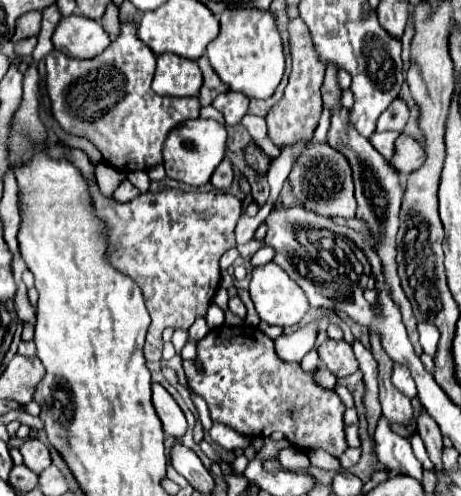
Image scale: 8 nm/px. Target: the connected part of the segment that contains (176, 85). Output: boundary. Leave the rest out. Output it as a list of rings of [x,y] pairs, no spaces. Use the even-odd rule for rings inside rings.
[[[177,54],[157,56],[157,70],[153,78],[153,90],[161,96],[197,96],[203,84],[201,70],[195,60],[181,58]]]

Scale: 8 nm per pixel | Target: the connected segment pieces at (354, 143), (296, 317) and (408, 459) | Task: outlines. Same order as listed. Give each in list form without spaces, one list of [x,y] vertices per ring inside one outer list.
[[[327,64],[327,72],[325,72],[325,82],[321,86],[321,94],[323,94],[323,108],[331,110],[331,128],[327,134],[327,144],[341,152],[351,170],[353,170],[353,182],[355,182],[355,198],[357,198],[357,218],[363,218],[365,222],[369,222],[369,230],[373,230],[373,234],[377,234],[377,256],[381,258],[383,264],[383,274],[385,274],[385,282],[389,286],[389,290],[393,290],[393,300],[397,302],[405,328],[407,328],[407,336],[411,340],[411,344],[419,344],[419,336],[417,336],[417,320],[413,316],[411,304],[405,298],[405,294],[401,292],[401,284],[397,278],[397,262],[395,262],[395,234],[399,228],[399,210],[401,210],[401,198],[403,198],[403,186],[399,180],[397,170],[389,164],[389,160],[385,160],[369,142],[369,138],[361,136],[355,126],[349,120],[349,110],[341,108],[339,100],[341,100],[341,88],[337,82],[337,72],[339,68],[335,64]]]
[[[273,262],[253,268],[249,292],[251,292],[251,300],[255,304],[259,318],[265,320],[267,324],[273,324],[273,326],[289,328],[289,326],[297,324],[309,310],[309,300],[307,300],[305,292],[289,278],[289,274],[285,270],[281,270],[281,266],[273,264]]]
[[[381,416],[379,426],[375,430],[375,442],[377,442],[379,462],[391,474],[409,474],[411,478],[421,480],[423,468],[421,468],[421,462],[413,456],[409,440],[395,434],[391,430],[391,422],[385,416]]]

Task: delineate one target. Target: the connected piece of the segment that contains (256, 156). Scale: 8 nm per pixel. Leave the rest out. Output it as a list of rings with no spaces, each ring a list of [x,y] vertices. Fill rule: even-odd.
[[[249,146],[247,148],[247,162],[257,170],[257,172],[261,172],[261,174],[265,174],[265,170],[269,168],[269,164],[271,164],[271,158],[259,148],[259,146]]]

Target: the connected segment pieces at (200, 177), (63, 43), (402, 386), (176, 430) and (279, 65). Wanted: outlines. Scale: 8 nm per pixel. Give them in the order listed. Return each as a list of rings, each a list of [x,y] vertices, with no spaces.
[[[195,118],[195,120],[183,122],[181,126],[177,126],[177,130],[173,130],[173,134],[169,134],[169,138],[165,140],[163,164],[165,164],[169,178],[197,188],[197,186],[209,184],[211,174],[215,172],[215,168],[225,158],[225,150],[227,150],[227,130],[225,130],[225,126],[215,122],[215,120]]]
[[[71,14],[67,18],[61,18],[55,34],[53,44],[57,50],[71,58],[87,60],[95,58],[109,46],[109,36],[103,30],[103,26],[91,18],[85,18],[81,14]]]
[[[395,364],[393,366],[393,384],[409,398],[417,396],[417,388],[415,388],[415,380],[411,378],[411,372],[407,366],[403,364]]]
[[[153,384],[153,406],[157,410],[157,416],[163,422],[163,432],[167,436],[183,436],[187,430],[187,420],[181,412],[181,408],[177,406],[177,402],[173,400],[173,396],[161,386],[161,384]]]
[[[227,8],[221,14],[221,32],[207,44],[207,58],[219,78],[233,90],[249,98],[267,100],[275,94],[285,74],[285,54],[281,34],[271,10]]]

